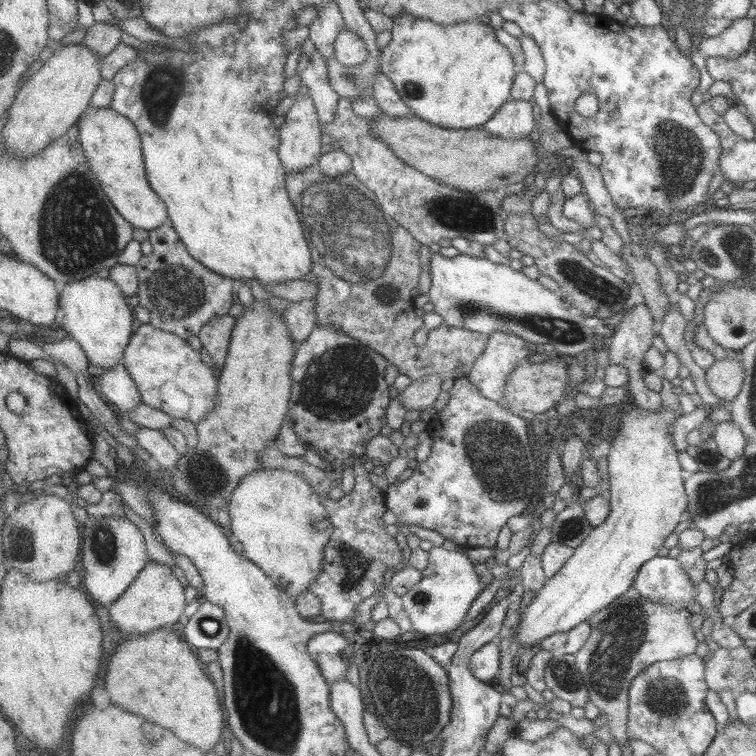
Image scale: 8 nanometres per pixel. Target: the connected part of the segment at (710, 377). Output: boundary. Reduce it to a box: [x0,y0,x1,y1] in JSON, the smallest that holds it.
[705,352,744,408]

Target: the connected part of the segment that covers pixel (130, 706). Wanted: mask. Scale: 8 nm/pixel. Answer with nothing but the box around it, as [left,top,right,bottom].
[104,628,225,755]

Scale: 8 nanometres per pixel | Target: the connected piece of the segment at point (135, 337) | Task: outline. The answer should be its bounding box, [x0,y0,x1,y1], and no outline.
[123,323,218,425]

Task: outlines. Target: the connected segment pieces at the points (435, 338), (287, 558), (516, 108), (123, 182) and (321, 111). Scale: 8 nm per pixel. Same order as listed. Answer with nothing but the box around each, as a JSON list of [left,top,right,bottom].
[[286,165,488,381],[226,467,333,599],[480,100,536,139],[77,106,167,230],[297,38,341,126]]

